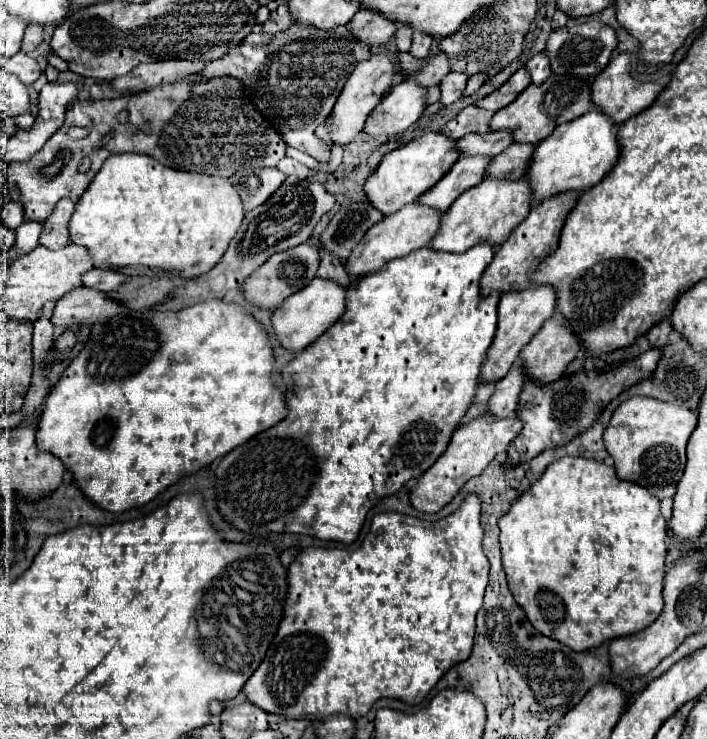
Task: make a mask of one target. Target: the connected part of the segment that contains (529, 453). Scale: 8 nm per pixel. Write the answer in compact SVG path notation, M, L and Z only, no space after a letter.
M649 350L643 356L623 362L621 366L603 372L599 376L577 372L571 376L563 376L557 382L551 382L547 386L537 386L535 382L525 382L521 390L521 398L517 404L517 418L523 422L521 434L515 438L515 442L507 448L507 460L503 466L517 466L523 462L533 460L547 448L557 448L565 446L571 442L575 436L591 428L591 424L599 418L603 408L617 398L623 390L631 388L643 378L649 378L655 370L655 364L659 362L661 350Z

